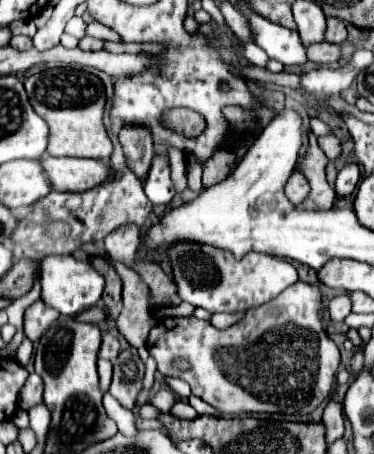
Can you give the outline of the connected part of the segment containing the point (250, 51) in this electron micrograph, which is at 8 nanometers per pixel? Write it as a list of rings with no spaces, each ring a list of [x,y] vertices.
[[[238,39],[238,43],[242,45],[242,57],[248,59],[252,65],[258,65],[258,67],[264,67],[266,61],[268,61],[268,55],[264,53],[262,47],[258,47],[256,43],[244,43]]]

